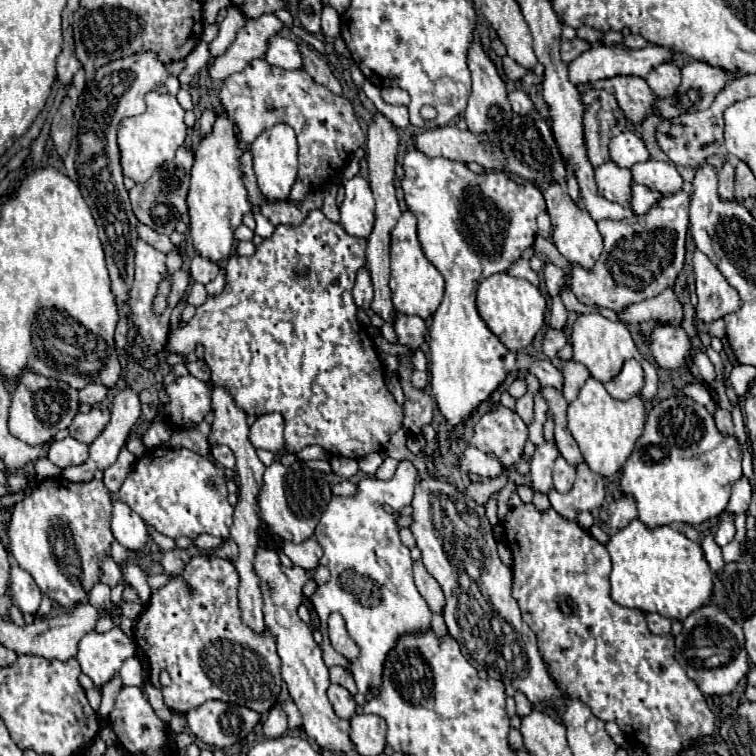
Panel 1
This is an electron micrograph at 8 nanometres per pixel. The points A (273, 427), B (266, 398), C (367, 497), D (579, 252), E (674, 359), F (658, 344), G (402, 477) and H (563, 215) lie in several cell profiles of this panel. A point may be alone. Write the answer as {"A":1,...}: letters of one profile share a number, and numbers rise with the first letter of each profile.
{"A":1,"B":2,"C":3,"D":4,"E":5,"F":5,"G":3,"H":4}

